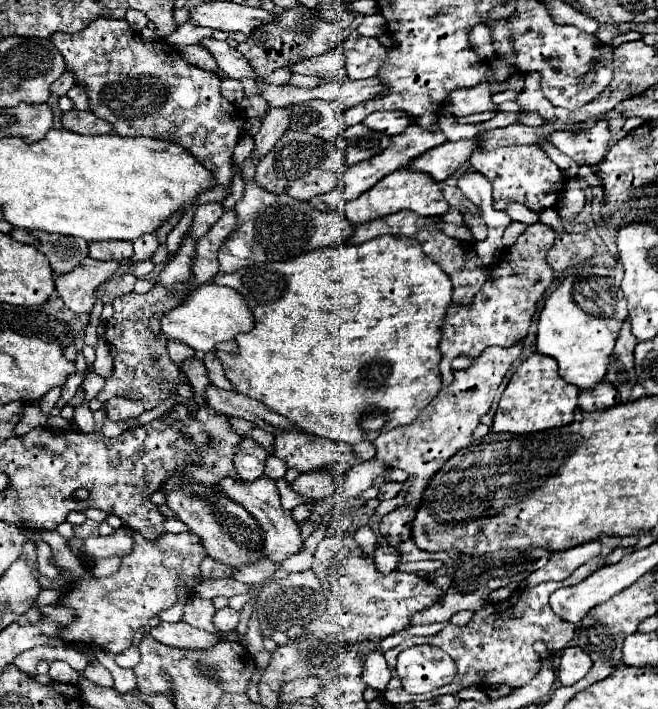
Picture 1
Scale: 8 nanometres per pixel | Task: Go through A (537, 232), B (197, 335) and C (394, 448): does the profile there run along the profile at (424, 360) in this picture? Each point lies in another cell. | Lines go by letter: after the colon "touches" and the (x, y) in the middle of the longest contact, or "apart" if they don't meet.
A: touches (439, 345)
B: touches (246, 303)
C: touches (413, 421)

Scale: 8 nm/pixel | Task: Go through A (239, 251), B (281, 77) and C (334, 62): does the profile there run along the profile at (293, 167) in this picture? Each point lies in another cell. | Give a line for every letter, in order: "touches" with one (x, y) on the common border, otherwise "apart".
A: touches (279, 193)
B: apart
C: apart

